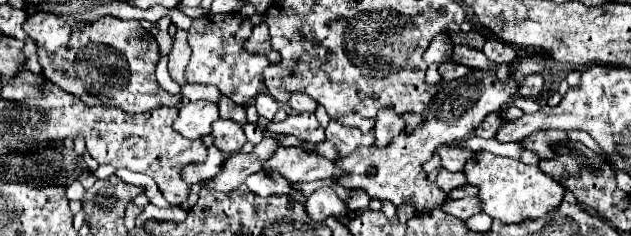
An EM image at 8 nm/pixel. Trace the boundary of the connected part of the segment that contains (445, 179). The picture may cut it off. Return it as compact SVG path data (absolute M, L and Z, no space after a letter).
M440 168L440 174L438 174L438 178L436 178L436 184L442 188L442 190L446 190L446 192L450 192L450 190L454 190L454 188L458 188L458 186L464 186L466 184L466 176L462 174L462 172L448 172L448 170L444 170L444 168Z

